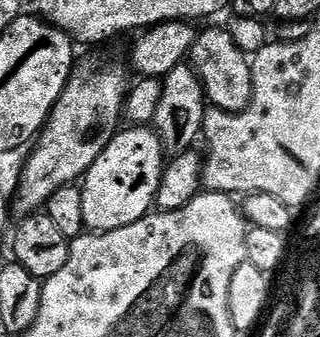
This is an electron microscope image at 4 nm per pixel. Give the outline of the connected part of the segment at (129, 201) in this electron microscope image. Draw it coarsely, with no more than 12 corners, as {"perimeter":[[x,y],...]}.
{"perimeter":[[151,126],[117,130],[82,180],[89,232],[153,210],[166,152]]}

